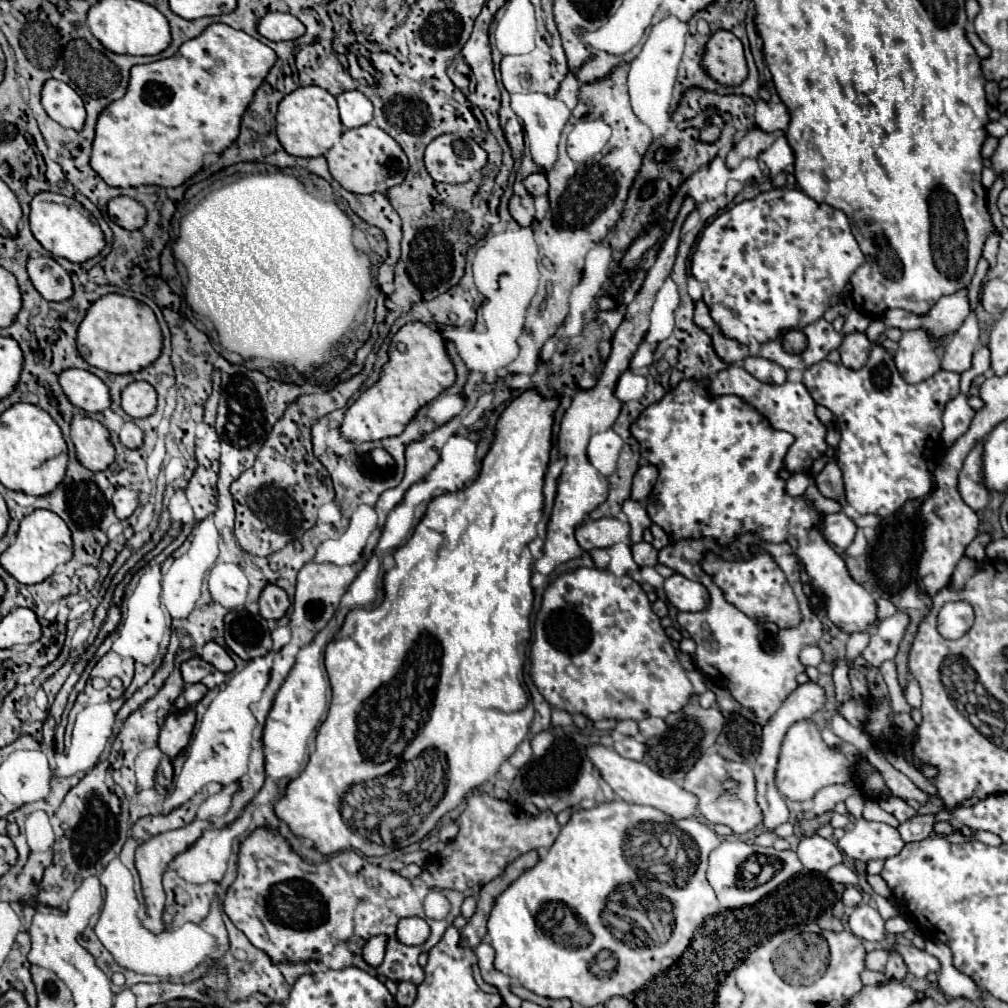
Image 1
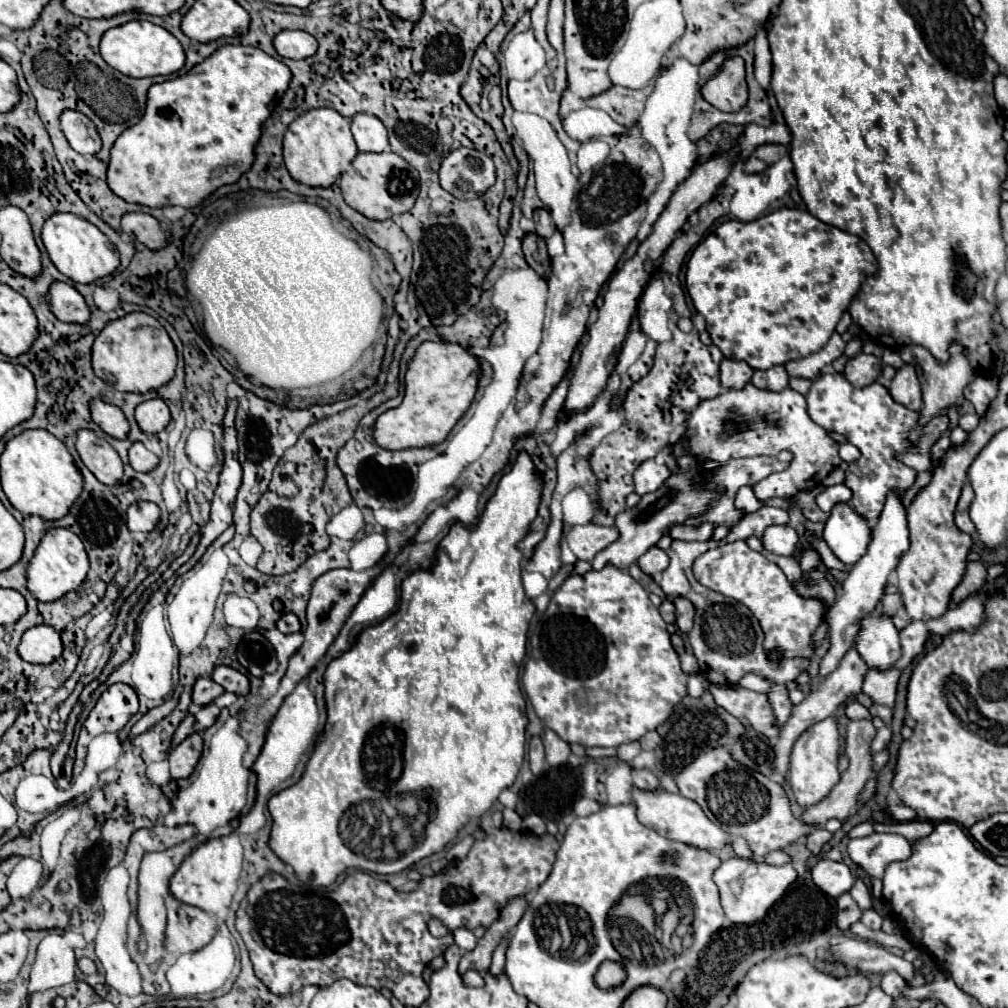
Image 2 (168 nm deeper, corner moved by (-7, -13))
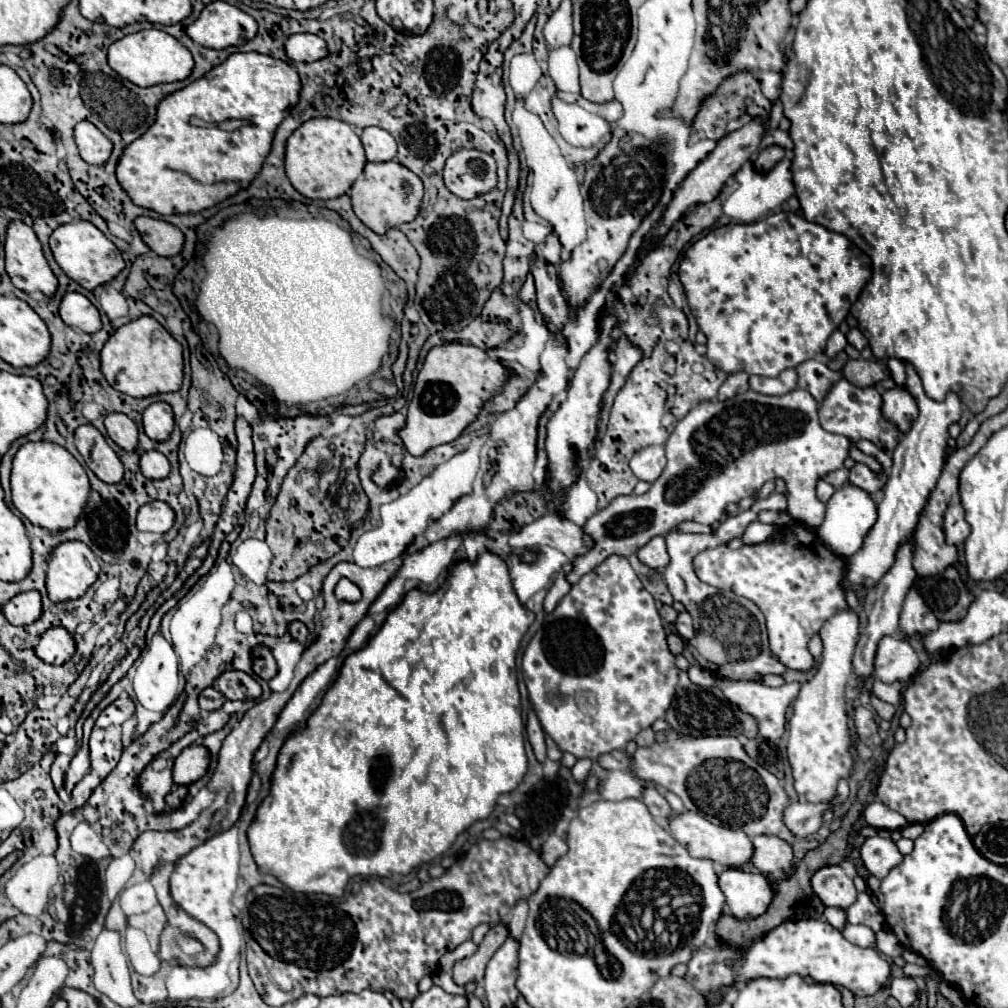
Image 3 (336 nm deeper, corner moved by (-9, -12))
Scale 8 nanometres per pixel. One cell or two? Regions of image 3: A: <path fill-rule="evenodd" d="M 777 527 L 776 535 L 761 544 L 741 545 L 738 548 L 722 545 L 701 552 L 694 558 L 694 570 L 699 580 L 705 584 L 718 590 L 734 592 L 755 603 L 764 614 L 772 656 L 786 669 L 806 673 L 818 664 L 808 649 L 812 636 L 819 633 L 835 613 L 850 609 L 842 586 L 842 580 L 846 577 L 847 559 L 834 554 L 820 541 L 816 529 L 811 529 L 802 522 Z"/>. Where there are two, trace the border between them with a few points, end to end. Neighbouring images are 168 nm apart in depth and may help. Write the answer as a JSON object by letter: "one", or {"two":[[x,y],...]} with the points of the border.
{"A":"one"}

